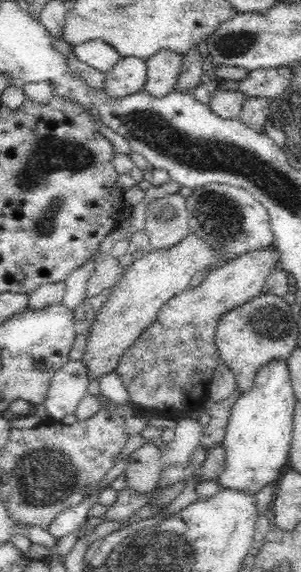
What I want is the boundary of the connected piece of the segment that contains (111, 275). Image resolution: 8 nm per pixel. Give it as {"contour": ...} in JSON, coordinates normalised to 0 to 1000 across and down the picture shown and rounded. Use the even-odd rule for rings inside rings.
{"contour":[[[362,448],[329,455],[289,493],[289,517],[322,517],[339,510],[369,510],[409,483],[419,469],[395,462],[392,451]]]}

